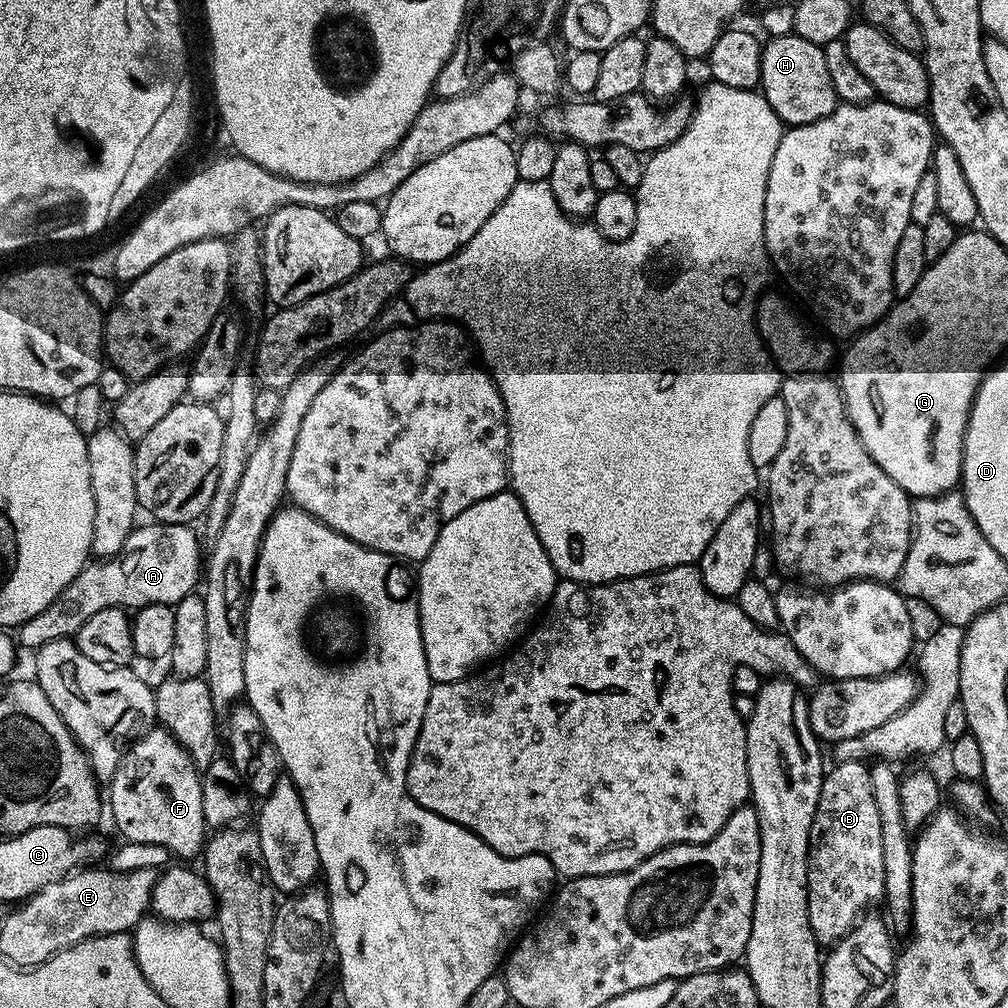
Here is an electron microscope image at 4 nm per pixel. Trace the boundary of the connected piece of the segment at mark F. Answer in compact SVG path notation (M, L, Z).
M153 726L144 733L138 740L133 740L128 745L124 756L120 760L118 770L114 774L114 778L110 781L106 788L106 804L112 807L112 820L116 823L116 828L121 832L123 839L130 843L152 843L154 846L164 846L173 857L178 856L196 856L201 855L204 841L206 839L206 825L204 823L204 815L202 814L202 786L200 785L200 772L196 763L186 754L184 747L168 732L163 726Z

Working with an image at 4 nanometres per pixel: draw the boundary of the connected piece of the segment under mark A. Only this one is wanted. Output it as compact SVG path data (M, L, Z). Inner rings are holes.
M147 523L133 528L130 538L126 538L126 546L122 546L118 554L85 564L84 569L58 594L58 598L42 610L42 614L34 614L34 618L22 622L15 629L15 643L21 649L38 650L46 646L46 642L75 637L78 629L86 626L86 618L98 614L98 610L135 610L151 604L174 606L182 598L193 595L202 580L202 552L200 556L200 540L196 537L195 527Z

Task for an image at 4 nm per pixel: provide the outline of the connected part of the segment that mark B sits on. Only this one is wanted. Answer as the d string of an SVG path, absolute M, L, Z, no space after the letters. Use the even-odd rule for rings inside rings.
M841 760L837 768L827 769L822 790L818 794L818 806L814 810L814 822L810 826L810 842L808 843L808 917L810 930L814 930L816 942L821 946L831 946L841 940L849 930L856 927L858 921L869 911L871 904L879 905L884 898L886 882L886 866L882 862L882 821L878 819L878 806L874 802L874 786L870 786L869 765L859 760Z

